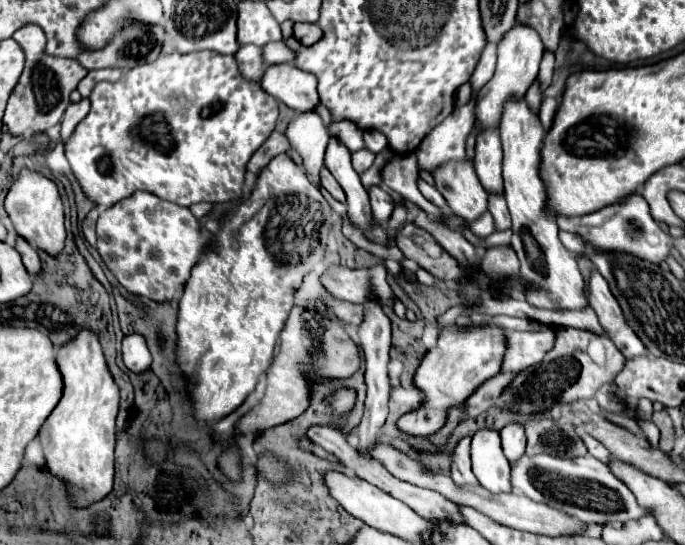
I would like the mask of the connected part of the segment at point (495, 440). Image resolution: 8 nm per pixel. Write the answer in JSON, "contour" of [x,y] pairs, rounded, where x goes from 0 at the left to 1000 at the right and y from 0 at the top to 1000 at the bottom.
{"contour":[[[701,787],[689,802],[689,861],[704,894],[718,905],[745,905],[745,850],[733,831],[730,794]]]}

